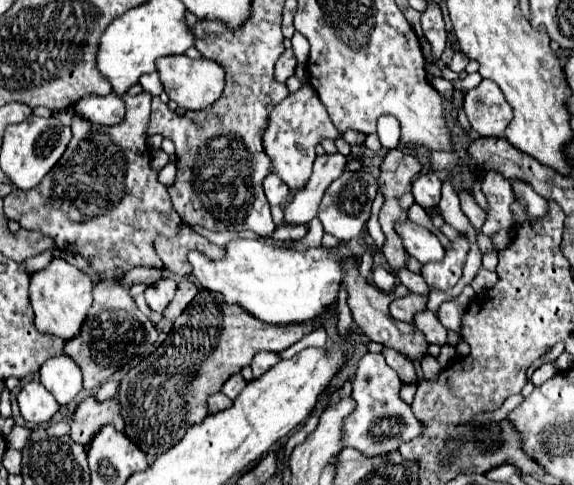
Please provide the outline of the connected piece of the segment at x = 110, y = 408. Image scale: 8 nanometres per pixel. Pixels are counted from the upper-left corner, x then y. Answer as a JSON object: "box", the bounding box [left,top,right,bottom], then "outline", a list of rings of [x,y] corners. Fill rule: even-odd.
{"box":[71,395,123,445],"outline":[[[95,395],[83,399],[75,411],[73,423],[71,423],[71,437],[73,441],[87,445],[95,431],[99,431],[103,425],[113,423],[117,429],[123,429],[123,415],[117,399],[97,401]]]}

